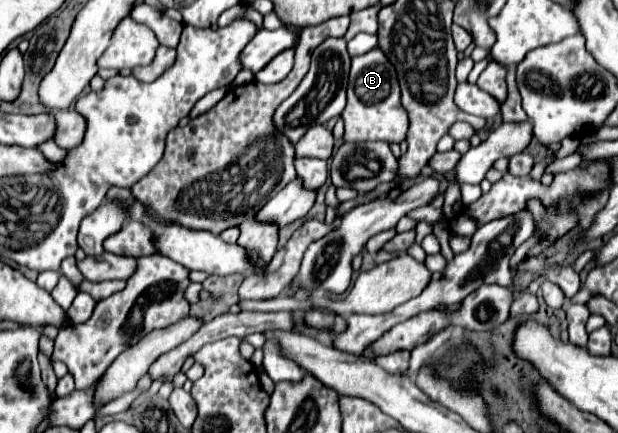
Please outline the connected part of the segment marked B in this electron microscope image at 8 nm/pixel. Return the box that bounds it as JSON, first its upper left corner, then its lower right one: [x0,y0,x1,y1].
[342,47,408,141]

